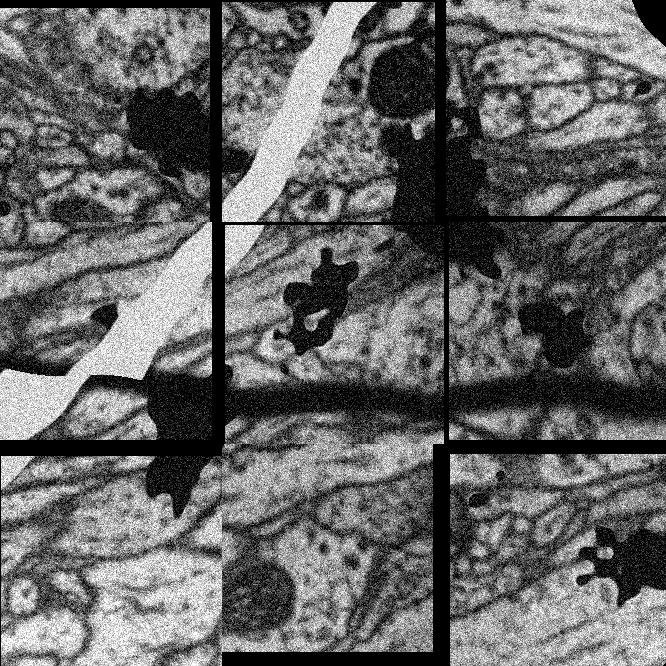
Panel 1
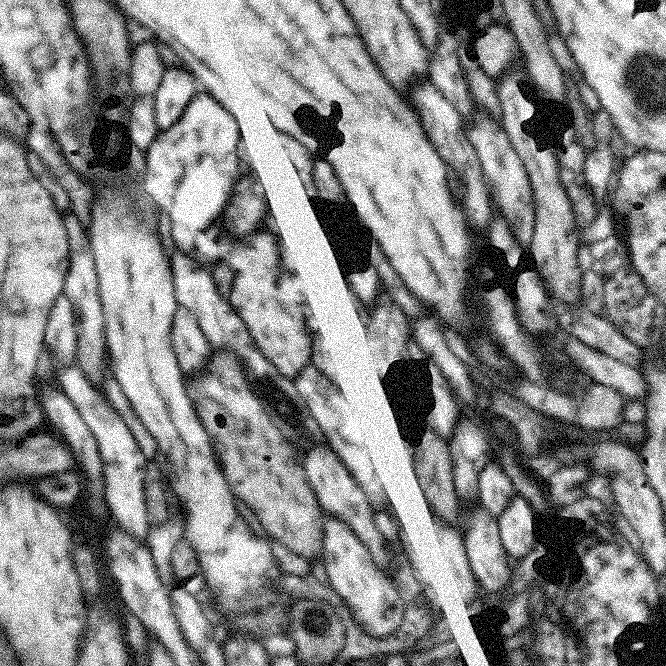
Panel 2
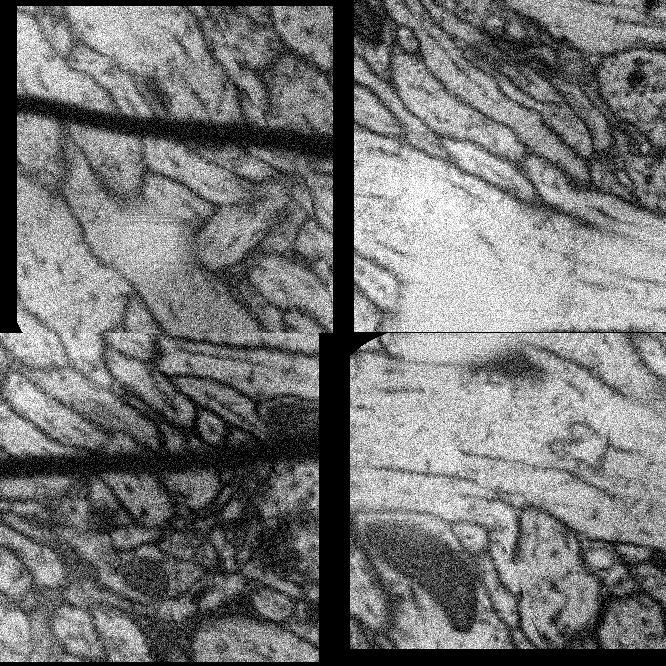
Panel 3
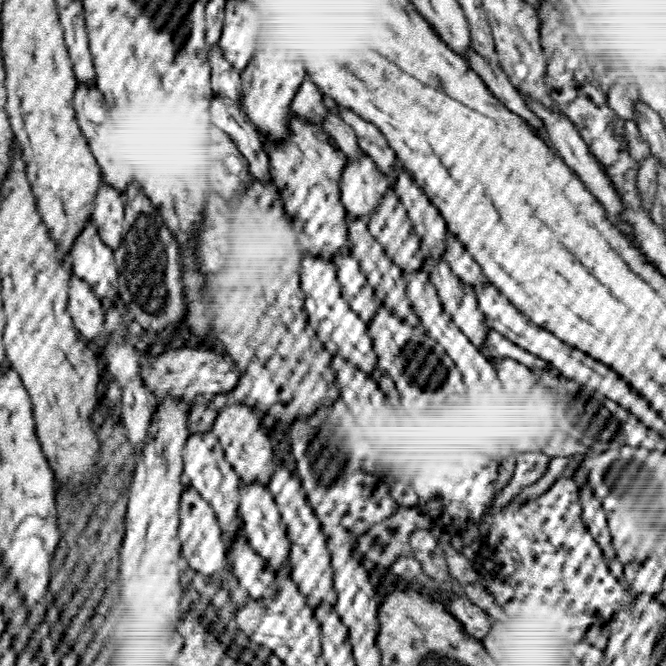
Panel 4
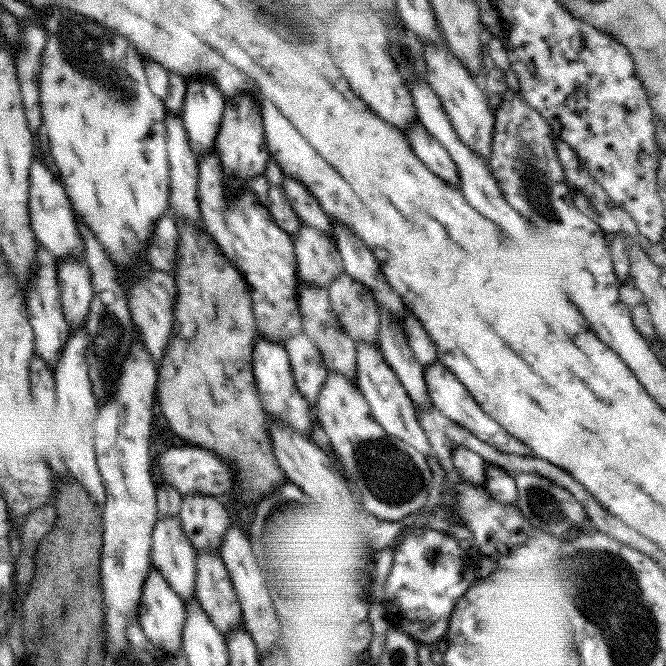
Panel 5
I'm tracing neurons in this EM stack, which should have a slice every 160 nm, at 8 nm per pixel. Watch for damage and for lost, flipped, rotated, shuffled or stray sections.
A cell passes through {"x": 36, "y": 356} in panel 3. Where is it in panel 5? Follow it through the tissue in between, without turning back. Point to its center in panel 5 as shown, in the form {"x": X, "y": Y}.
{"x": 355, "y": 307}

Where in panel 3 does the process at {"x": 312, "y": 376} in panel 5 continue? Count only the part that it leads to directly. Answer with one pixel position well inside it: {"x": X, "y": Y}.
{"x": 65, "y": 426}

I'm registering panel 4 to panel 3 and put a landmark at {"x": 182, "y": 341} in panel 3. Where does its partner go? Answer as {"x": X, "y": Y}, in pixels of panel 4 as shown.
{"x": 526, "y": 317}

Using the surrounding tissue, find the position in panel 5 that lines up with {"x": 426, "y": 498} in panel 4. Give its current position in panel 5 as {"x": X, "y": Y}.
{"x": 391, "y": 600}

